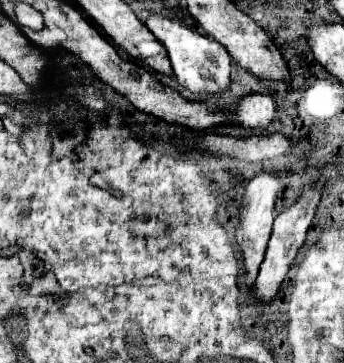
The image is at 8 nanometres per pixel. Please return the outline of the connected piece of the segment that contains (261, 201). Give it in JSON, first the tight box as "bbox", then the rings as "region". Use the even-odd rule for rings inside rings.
{"bbox":[236,173,280,289],"region":[[[258,173],[246,187],[246,195],[240,207],[240,227],[236,227],[236,243],[242,251],[242,259],[244,259],[244,269],[246,269],[246,285],[248,289],[252,289],[256,277],[258,277],[258,269],[260,263],[264,261],[264,253],[266,253],[266,245],[270,239],[270,231],[272,231],[272,223],[274,223],[274,203],[276,203],[276,195],[280,191],[280,179],[272,173]]]}

